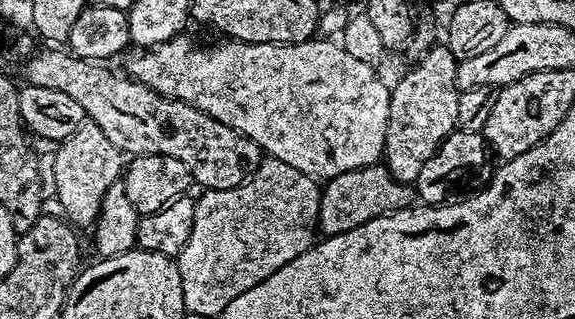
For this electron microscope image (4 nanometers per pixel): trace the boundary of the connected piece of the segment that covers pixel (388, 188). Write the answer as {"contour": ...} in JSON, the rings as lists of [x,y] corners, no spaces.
{"contour":[[[384,164],[359,167],[355,171],[335,175],[324,182],[317,227],[325,237],[343,235],[347,231],[355,231],[355,227],[363,227],[371,219],[379,219],[389,213],[398,213],[410,208],[414,201],[414,186],[394,179]]]}

